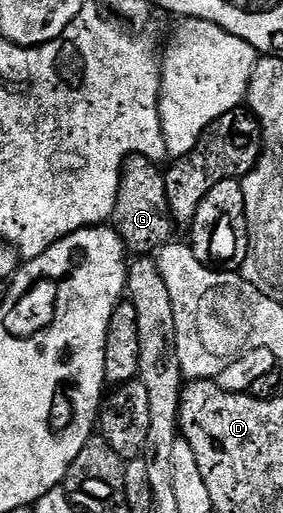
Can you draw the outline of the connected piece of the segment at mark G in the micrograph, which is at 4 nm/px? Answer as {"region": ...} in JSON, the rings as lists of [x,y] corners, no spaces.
{"region":[[[129,157],[124,160],[118,197],[112,210],[111,222],[115,231],[120,234],[125,248],[136,257],[148,257],[159,252],[160,248],[173,238],[174,212],[168,204],[165,172],[159,171],[155,165],[157,166],[148,157]]]}

